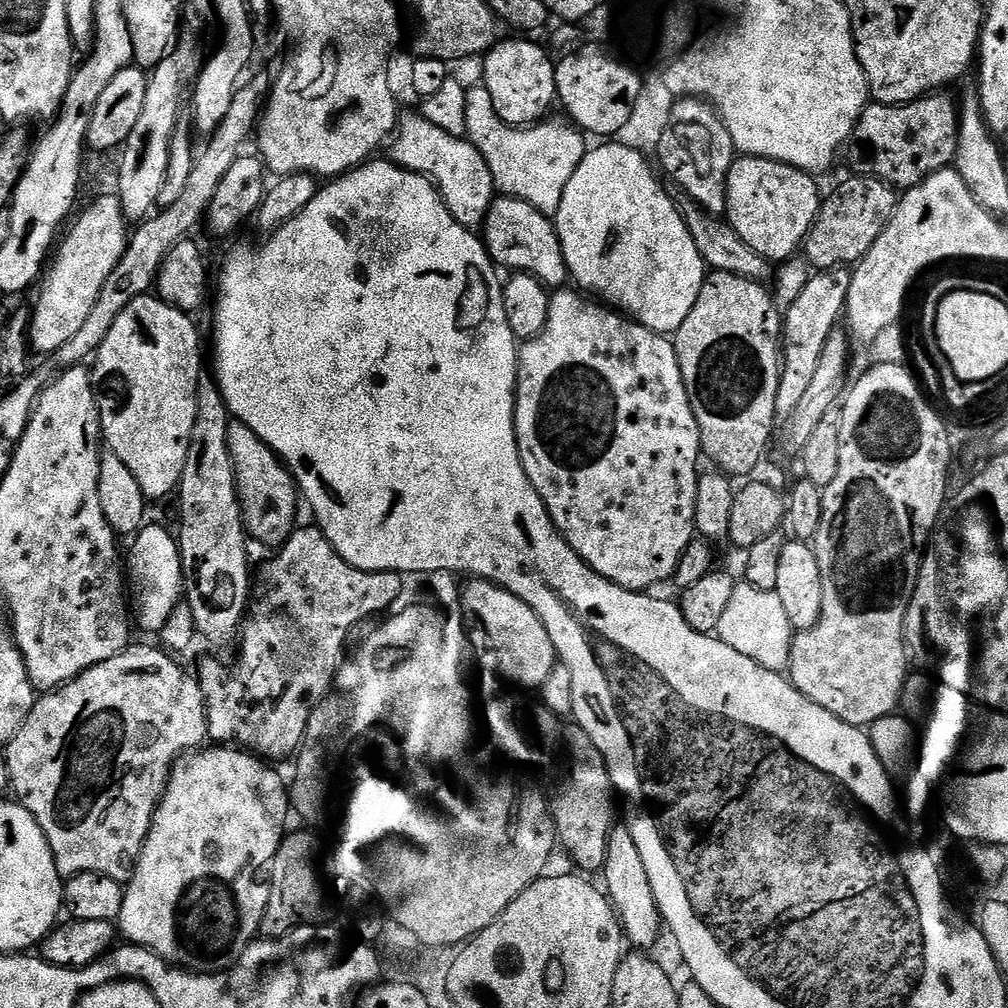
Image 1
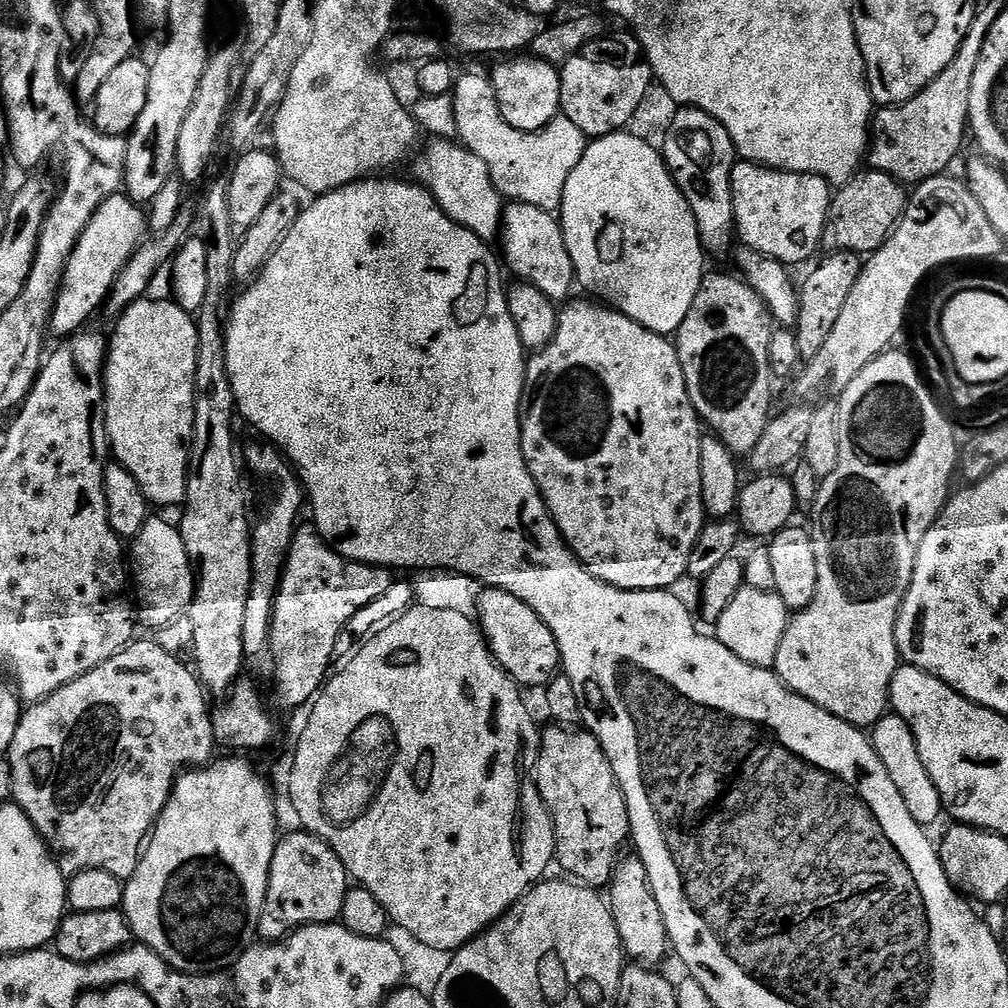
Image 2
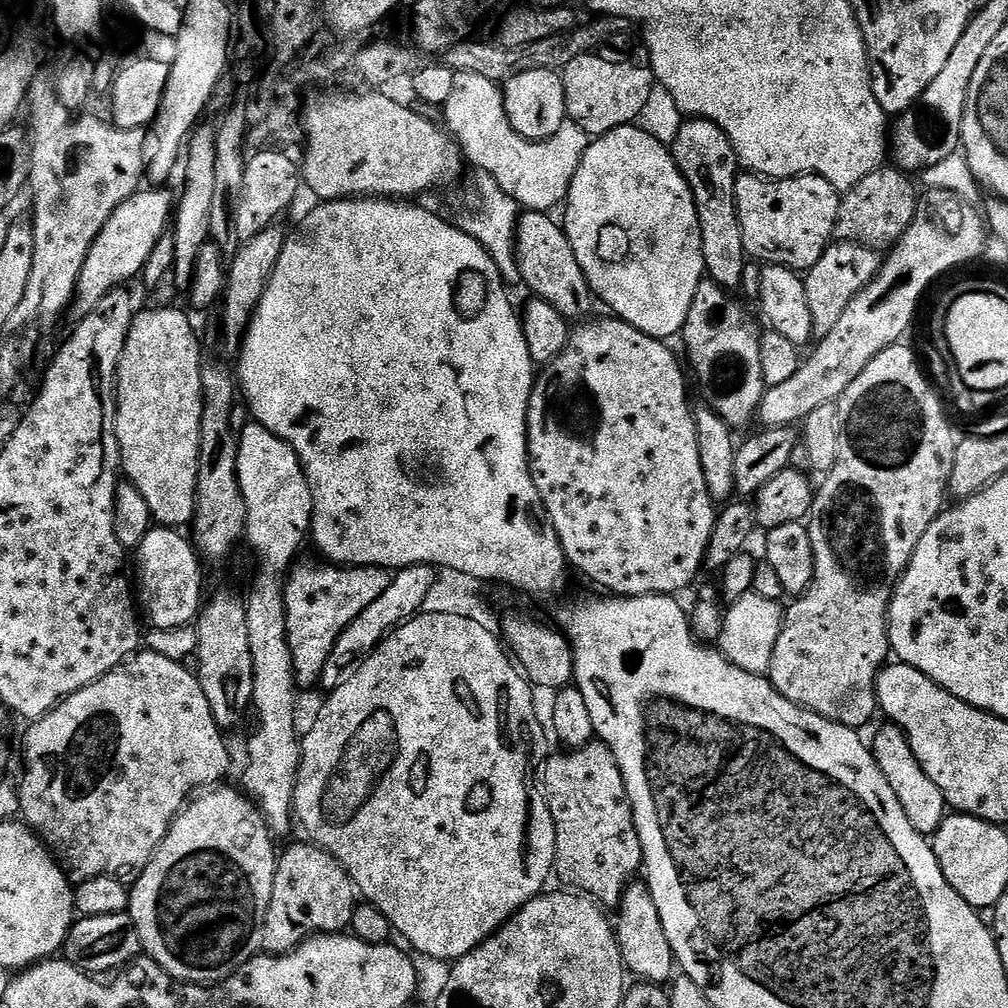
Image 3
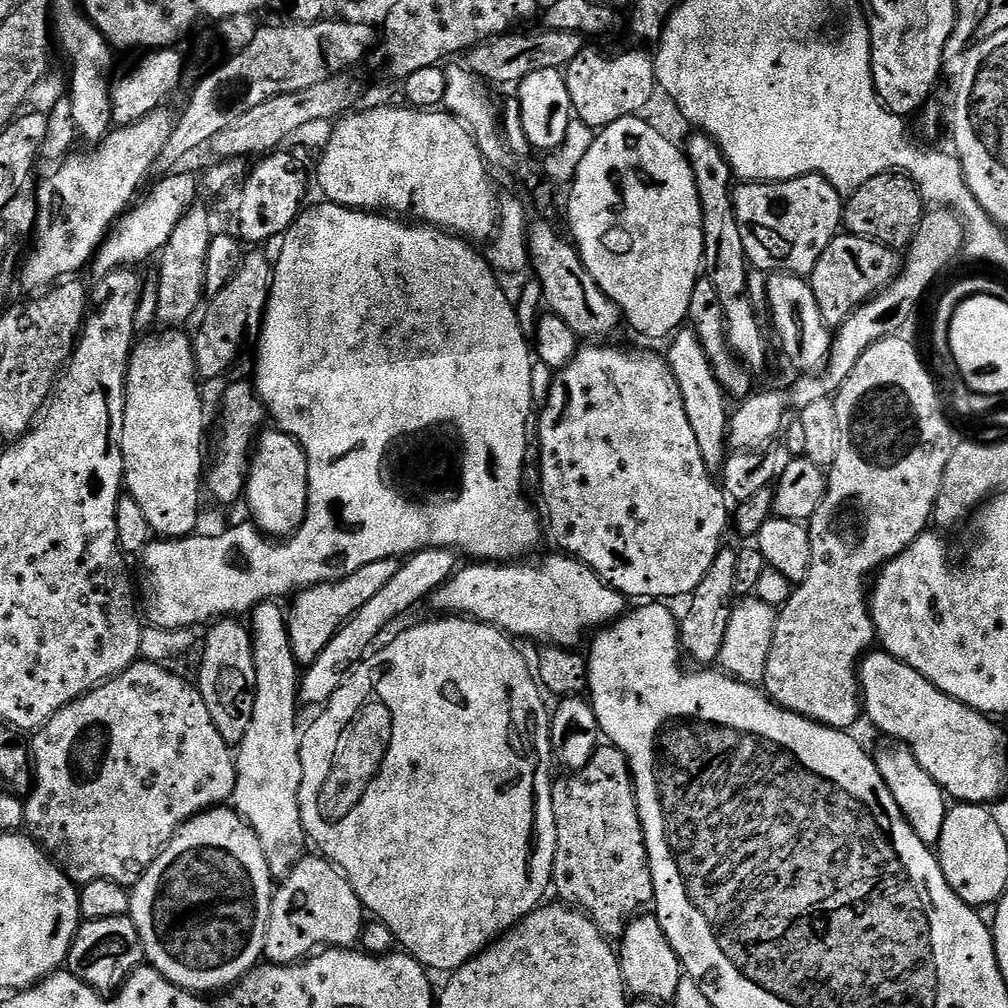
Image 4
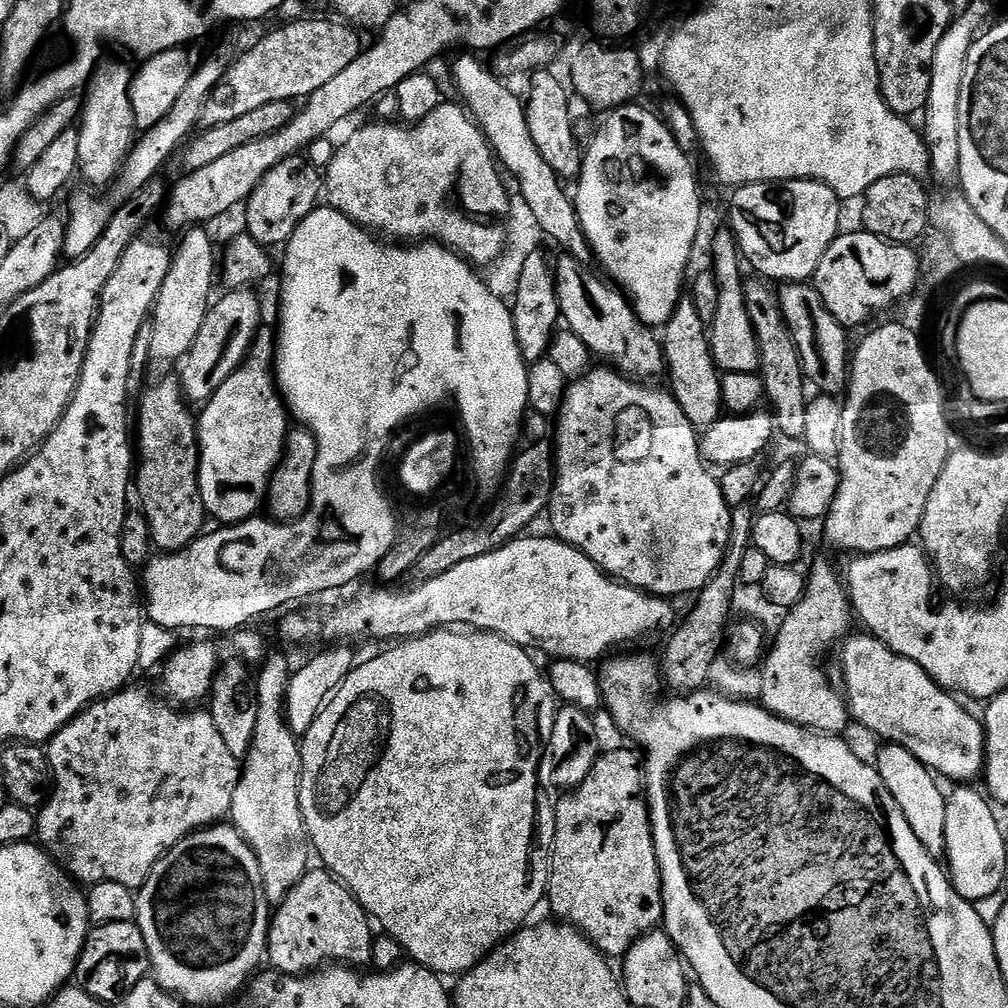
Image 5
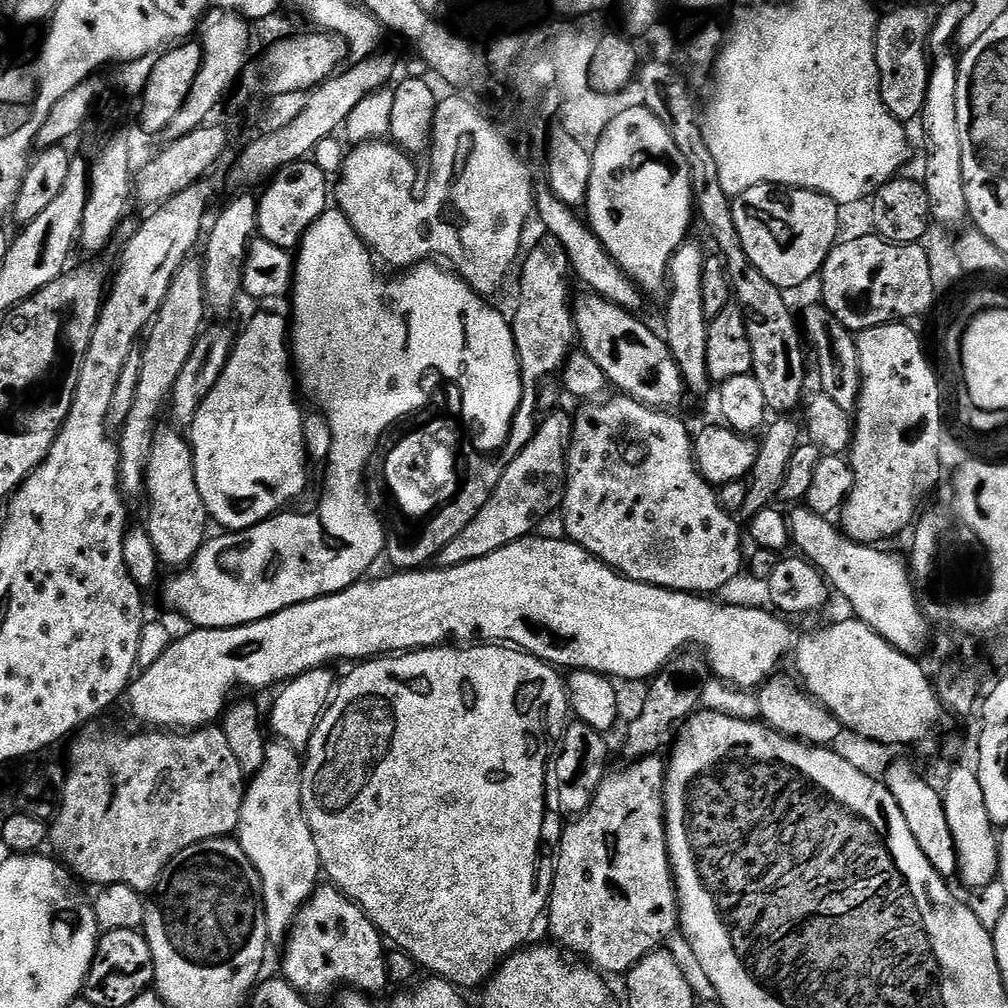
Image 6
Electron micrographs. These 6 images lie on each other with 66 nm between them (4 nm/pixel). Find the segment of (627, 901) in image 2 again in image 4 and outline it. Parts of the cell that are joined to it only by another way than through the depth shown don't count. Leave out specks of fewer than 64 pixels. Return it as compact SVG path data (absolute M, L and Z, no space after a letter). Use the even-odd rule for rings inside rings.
M654 914L638 915L628 923L618 940L618 955L624 987L633 997L657 1002L675 1001L682 979L682 965L666 938L666 930L662 930Z

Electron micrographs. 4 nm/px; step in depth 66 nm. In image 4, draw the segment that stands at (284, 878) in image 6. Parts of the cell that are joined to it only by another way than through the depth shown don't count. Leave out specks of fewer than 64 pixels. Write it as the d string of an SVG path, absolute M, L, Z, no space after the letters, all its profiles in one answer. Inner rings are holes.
M265 600L262 604L257 604L250 613L250 631L252 634L252 649L254 650L254 670L256 671L256 697L254 698L254 715L250 721L250 727L246 730L246 738L242 738L242 742L235 749L236 758L236 785L232 791L230 801L231 807L243 816L249 826L254 830L254 834L258 834L258 842L262 842L262 854L266 854L266 862L270 866L273 877L283 878L288 875L290 870L294 870L294 866L299 860L304 859L306 855L306 837L304 834L304 823L302 822L302 814L300 813L300 787L302 786L302 758L300 757L300 738L301 729L296 729L296 704L300 700L300 682L302 679L301 665L296 663L296 655L292 649L290 642L290 634L288 633L288 622L286 619L285 609L280 609L281 605L274 600Z

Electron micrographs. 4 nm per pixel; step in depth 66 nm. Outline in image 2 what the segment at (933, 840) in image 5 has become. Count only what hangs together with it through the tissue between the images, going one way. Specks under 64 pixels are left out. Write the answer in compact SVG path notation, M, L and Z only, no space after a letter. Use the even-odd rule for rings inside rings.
M886 714L874 725L870 732L872 748L882 758L882 766L886 766L886 774L898 786L898 794L902 794L902 802L906 802L906 810L910 810L910 818L921 826L929 826L942 816L940 791L930 778L926 766L922 762L922 754L918 750L918 742L910 730L910 726L901 716Z

